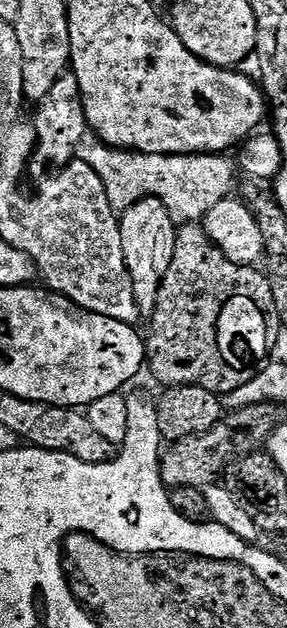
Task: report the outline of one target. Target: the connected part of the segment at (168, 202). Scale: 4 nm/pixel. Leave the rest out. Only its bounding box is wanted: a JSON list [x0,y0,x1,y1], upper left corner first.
[78,142,238,226]

